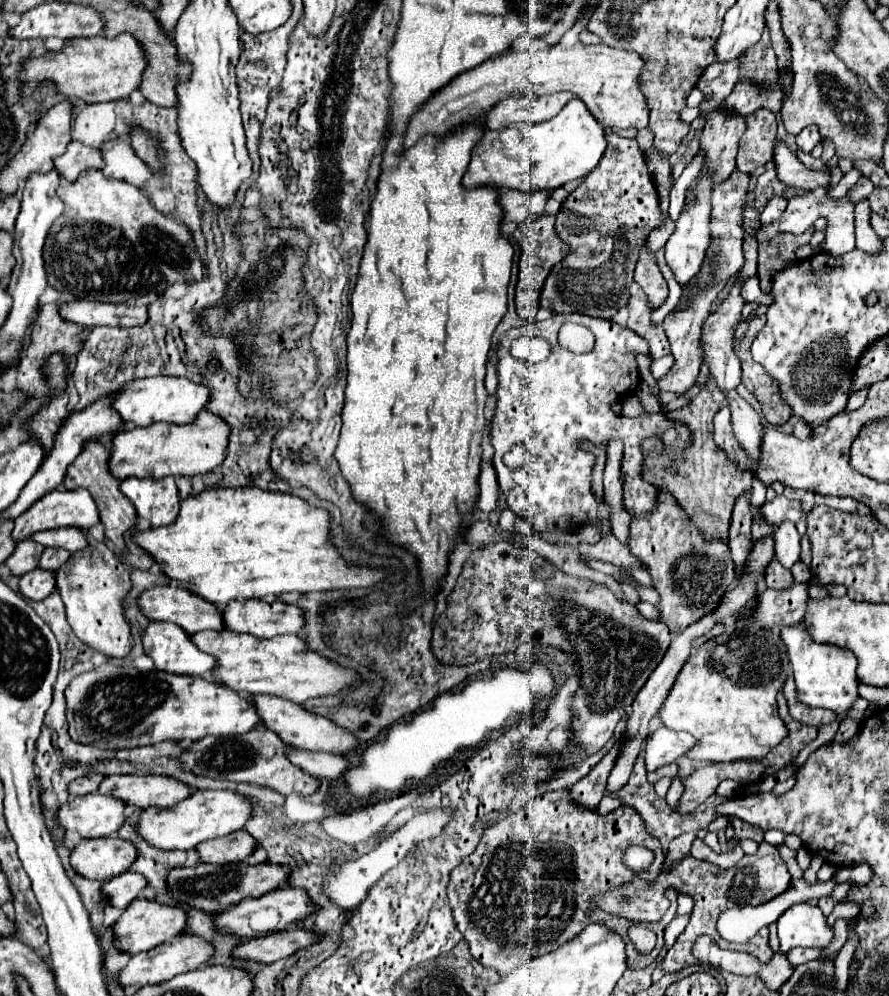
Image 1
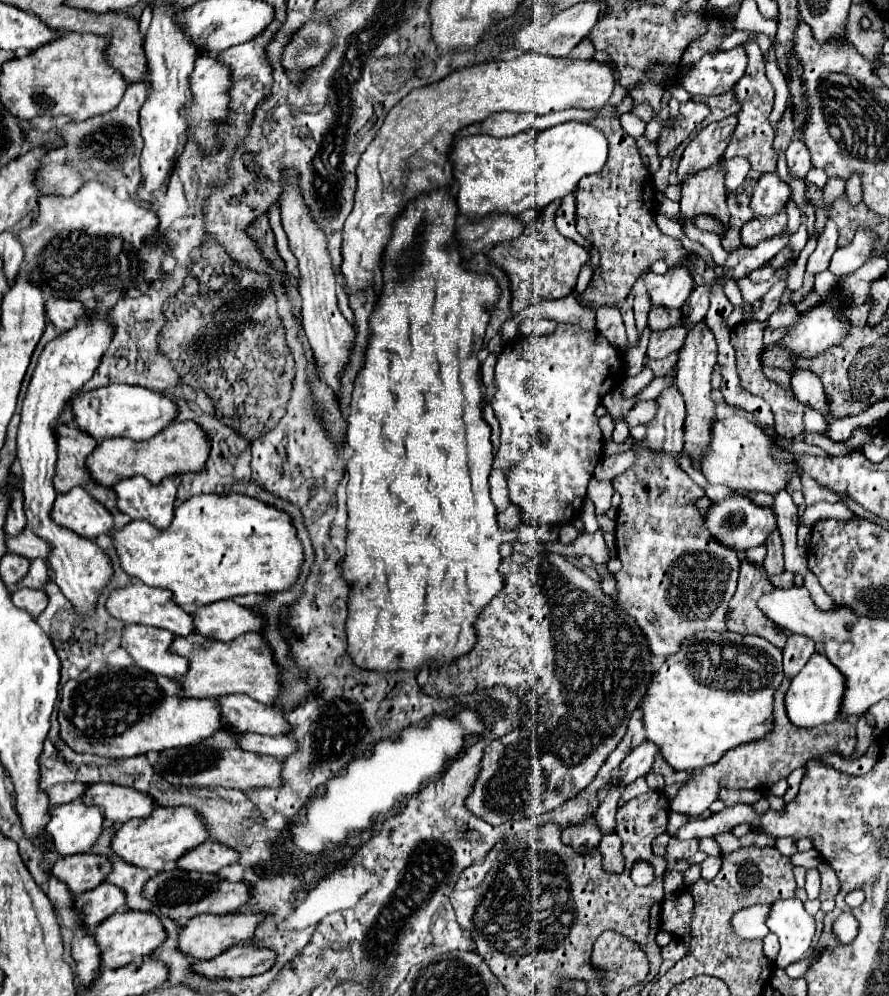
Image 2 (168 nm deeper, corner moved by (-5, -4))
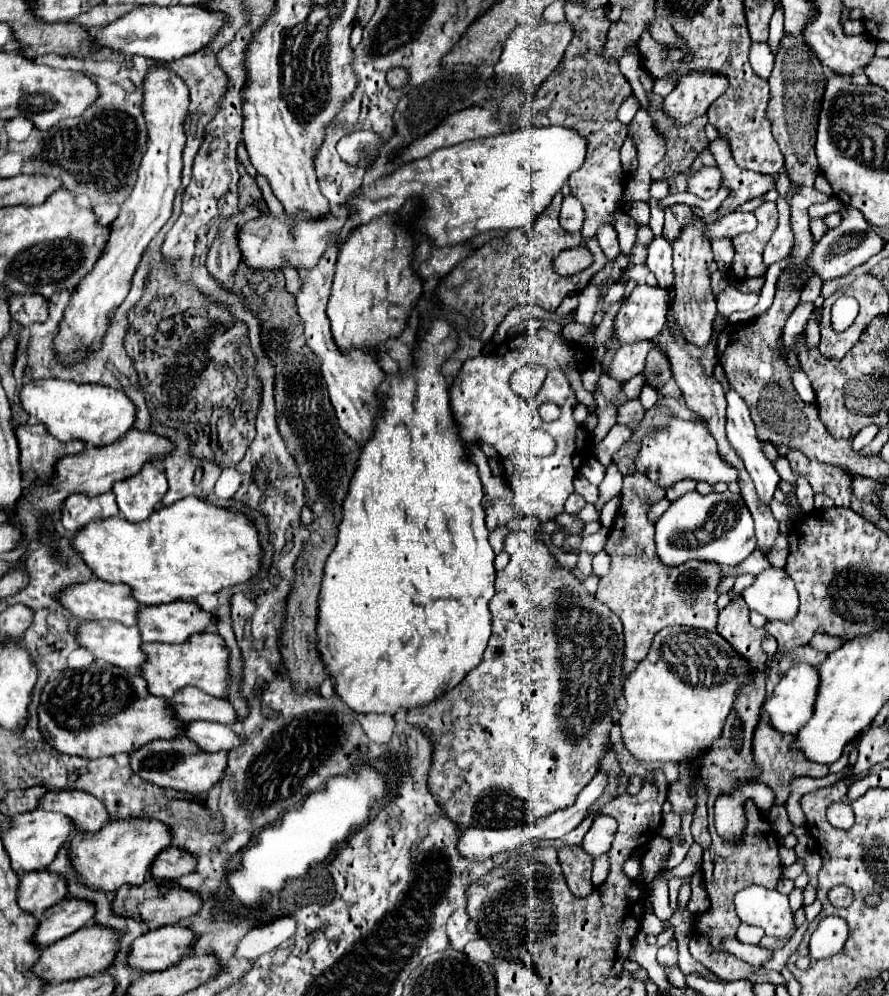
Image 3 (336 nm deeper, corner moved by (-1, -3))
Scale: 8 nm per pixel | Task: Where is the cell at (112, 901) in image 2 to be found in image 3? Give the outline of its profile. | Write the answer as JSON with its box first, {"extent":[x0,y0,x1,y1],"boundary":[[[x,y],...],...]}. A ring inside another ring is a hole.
{"extent":[38,898,96,948],"boundary":[[[66,898],[40,914],[38,946],[46,948],[72,932],[94,924],[96,906],[88,900]]]}

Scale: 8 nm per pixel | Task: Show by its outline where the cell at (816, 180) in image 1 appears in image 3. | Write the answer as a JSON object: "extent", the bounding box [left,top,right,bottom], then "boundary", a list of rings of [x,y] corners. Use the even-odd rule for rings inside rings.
{"extent":[708,212,758,238],"boundary":[[[730,212],[722,216],[720,220],[712,222],[712,228],[708,228],[708,236],[714,238],[734,238],[742,232],[754,232],[758,226],[754,212]]]}

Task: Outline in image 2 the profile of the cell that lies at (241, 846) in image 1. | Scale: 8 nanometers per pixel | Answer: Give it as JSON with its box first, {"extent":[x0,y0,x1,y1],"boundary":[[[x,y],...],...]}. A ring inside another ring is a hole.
{"extent":[176,841,238,873],"boundary":[[[204,841],[196,849],[190,849],[176,861],[176,867],[182,871],[200,871],[200,873],[218,873],[222,867],[238,861],[238,853],[220,845],[216,841]]]}

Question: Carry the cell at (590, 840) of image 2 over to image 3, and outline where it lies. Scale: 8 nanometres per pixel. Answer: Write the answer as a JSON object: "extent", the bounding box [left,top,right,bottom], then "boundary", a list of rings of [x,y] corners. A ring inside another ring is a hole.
{"extent":[558,844,592,896],"boundary":[[[582,844],[578,846],[568,846],[562,848],[558,852],[560,864],[562,864],[562,872],[564,878],[568,882],[568,888],[572,888],[572,892],[576,896],[588,896],[588,892],[592,892],[592,856],[582,848]]]}

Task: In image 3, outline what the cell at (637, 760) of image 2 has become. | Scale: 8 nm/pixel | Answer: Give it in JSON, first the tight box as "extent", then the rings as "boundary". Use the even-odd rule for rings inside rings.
{"extent":[460,772,608,860],"boundary":[[[598,772],[590,784],[578,794],[576,802],[572,806],[566,806],[562,810],[556,810],[552,812],[550,816],[544,816],[544,818],[538,818],[534,823],[523,823],[514,827],[501,828],[495,830],[482,830],[482,828],[464,828],[462,830],[462,838],[460,838],[460,852],[466,856],[466,858],[472,858],[472,860],[486,860],[502,850],[512,850],[512,848],[520,848],[522,844],[538,844],[540,841],[554,840],[554,838],[562,838],[566,836],[570,830],[574,830],[582,820],[584,816],[588,814],[588,810],[592,808],[592,804],[596,804],[600,800],[600,796],[606,792],[608,788],[608,772]]]}

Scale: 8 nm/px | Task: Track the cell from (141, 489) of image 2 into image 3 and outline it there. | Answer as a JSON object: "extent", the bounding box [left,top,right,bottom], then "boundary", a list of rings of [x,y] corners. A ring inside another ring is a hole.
{"extent":[112,462,168,522],"boundary":[[[150,462],[138,474],[116,482],[112,486],[120,514],[130,522],[144,522],[156,512],[162,504],[164,494],[168,492],[168,480],[164,470]]]}

